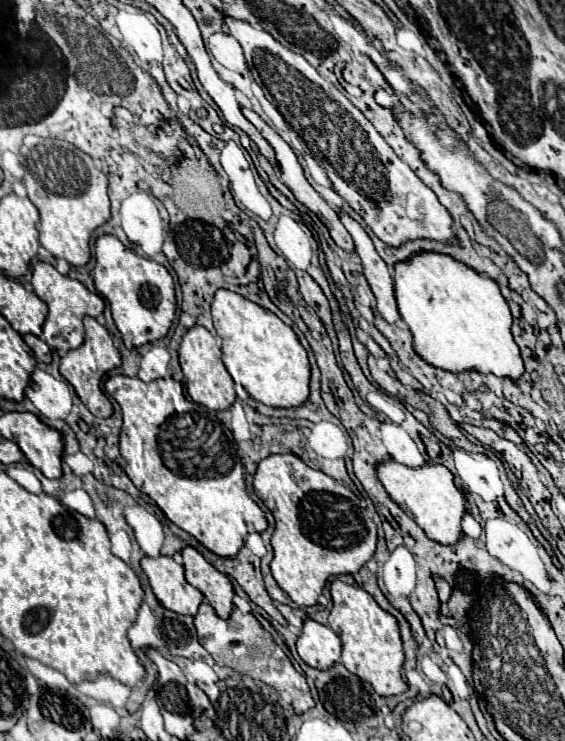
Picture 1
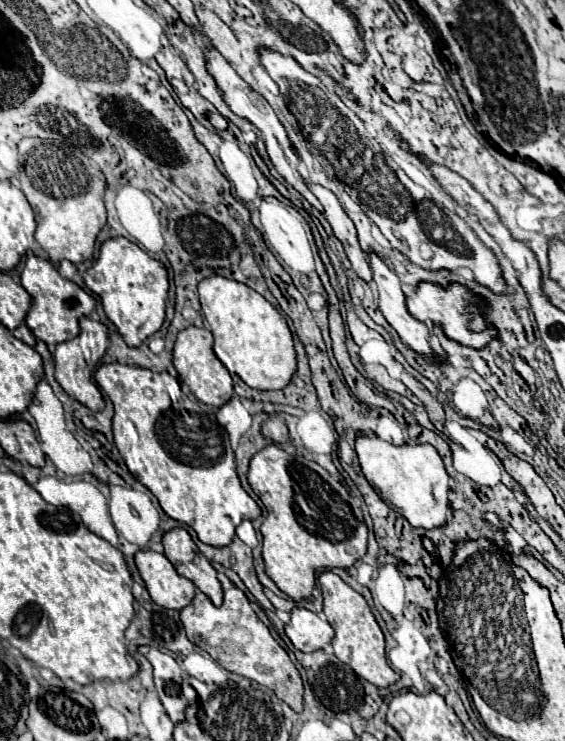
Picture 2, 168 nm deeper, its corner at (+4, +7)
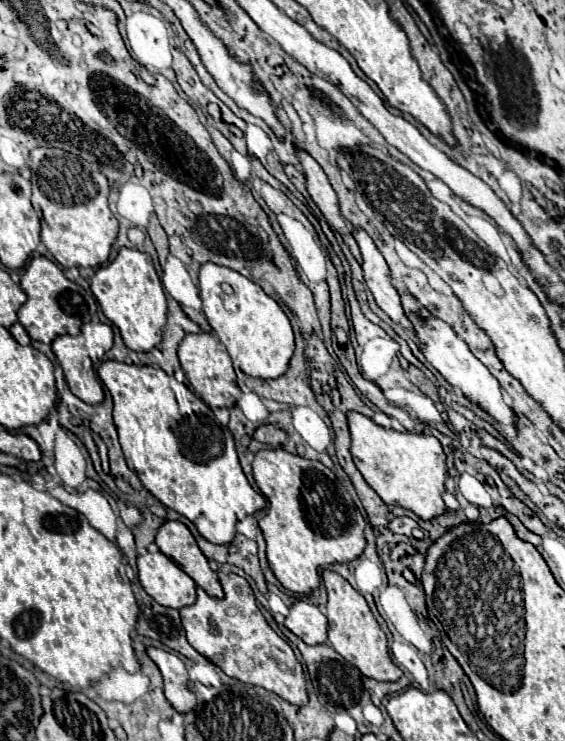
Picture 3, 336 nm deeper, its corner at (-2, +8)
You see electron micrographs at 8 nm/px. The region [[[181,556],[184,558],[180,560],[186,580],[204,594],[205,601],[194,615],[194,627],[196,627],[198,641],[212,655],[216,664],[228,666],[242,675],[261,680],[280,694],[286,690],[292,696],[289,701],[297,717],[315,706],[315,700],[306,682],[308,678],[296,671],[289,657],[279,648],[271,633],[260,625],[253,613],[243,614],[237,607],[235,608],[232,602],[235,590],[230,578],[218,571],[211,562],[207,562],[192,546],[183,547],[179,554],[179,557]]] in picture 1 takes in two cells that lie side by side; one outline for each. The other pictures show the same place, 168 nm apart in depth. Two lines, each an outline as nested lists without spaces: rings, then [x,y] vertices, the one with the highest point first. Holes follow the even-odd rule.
[[[192,546],[183,547],[179,554],[181,556],[184,558],[180,560],[189,584],[204,594],[205,601],[211,604],[220,618],[230,618],[235,607],[232,602],[235,590],[230,578],[207,562]]]
[[[204,601],[199,606],[198,613],[194,615],[194,627],[196,627],[198,641],[212,655],[216,664],[228,666],[242,675],[261,680],[280,694],[286,690],[292,696],[289,701],[297,717],[315,706],[315,700],[306,682],[308,678],[296,671],[289,657],[279,648],[271,633],[260,625],[253,613],[243,614],[237,607],[234,607],[230,618],[224,620],[216,614],[209,602]]]

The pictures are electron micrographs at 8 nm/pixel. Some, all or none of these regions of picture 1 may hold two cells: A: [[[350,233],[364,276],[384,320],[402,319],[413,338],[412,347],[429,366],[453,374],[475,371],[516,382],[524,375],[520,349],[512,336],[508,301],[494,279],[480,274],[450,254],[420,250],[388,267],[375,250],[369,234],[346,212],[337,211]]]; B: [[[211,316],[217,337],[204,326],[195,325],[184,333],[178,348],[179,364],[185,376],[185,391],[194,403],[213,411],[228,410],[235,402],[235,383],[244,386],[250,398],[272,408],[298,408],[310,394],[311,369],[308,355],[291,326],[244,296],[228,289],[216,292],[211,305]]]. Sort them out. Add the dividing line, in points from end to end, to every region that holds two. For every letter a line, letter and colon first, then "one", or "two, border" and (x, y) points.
A: two, border (391, 267), (390, 276), (393, 282), (393, 294), (396, 300), (397, 311), (401, 318)
B: two, border (217, 336), (225, 369), (235, 382)

